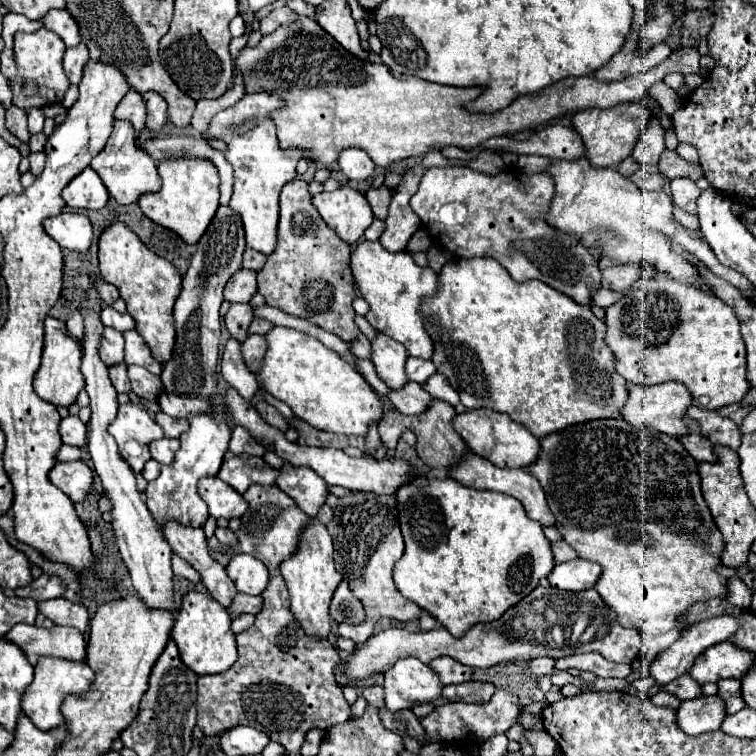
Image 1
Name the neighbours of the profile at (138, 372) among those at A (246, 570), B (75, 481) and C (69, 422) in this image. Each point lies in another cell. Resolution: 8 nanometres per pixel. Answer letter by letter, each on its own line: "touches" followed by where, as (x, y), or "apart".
A: apart
B: apart
C: apart

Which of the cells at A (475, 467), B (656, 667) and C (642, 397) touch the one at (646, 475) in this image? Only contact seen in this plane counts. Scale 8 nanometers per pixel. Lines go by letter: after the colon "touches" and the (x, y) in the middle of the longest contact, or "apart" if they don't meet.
A: touches (544, 494)
B: touches (670, 645)
C: touches (648, 429)

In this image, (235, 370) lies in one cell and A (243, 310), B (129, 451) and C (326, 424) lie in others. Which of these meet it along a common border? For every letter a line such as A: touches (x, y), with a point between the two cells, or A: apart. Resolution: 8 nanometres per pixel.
A: touches (236, 339)
B: apart
C: touches (257, 380)

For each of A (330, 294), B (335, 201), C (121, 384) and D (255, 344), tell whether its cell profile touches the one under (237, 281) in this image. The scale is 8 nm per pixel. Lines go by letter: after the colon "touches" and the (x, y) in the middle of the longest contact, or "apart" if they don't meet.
A: touches (256, 281)
B: apart
C: apart
D: apart

